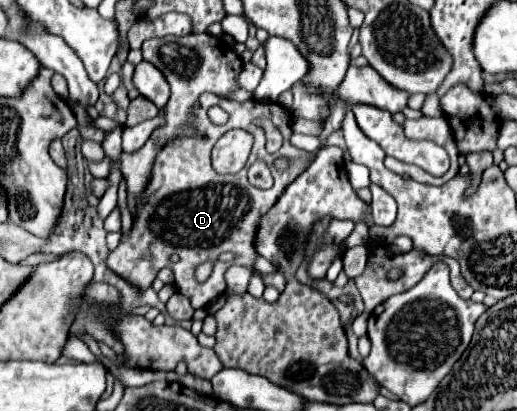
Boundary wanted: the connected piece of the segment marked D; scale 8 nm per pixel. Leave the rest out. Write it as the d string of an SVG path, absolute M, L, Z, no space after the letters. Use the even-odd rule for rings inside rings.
M205 94L201 96L201 100L197 102L197 116L193 120L193 126L195 128L201 128L201 132L205 132L207 138L181 138L177 142L169 142L157 156L155 164L153 164L153 180L149 184L149 192L145 192L145 196L141 198L141 204L137 208L137 220L133 222L133 230L121 238L119 246L109 254L107 258L107 266L117 272L119 276L123 276L125 280L137 284L139 288L147 288L151 284L151 280L155 280L155 274L157 270L161 270L163 266L171 268L173 274L175 274L175 288L177 292L181 292L183 296L189 298L191 306L193 308L205 308L211 300L219 298L223 292L225 292L225 280L223 280L223 274L225 270L231 266L231 264L241 264L245 268L249 268L253 274L261 276L261 272L255 270L255 260L257 260L257 250L255 250L255 238L257 238L257 230L259 230L259 220L263 214L269 212L269 208L277 202L277 198L283 194L283 190L301 174L309 168L309 162L311 162L311 152L307 150L301 150L301 148L295 148L291 144L291 134L293 134L293 128L291 128L291 112L281 106L279 102L273 102L273 104L265 104L265 102L259 102L259 100L247 100L247 102L235 102L235 100L227 100L227 98L221 98L217 94ZM211 106L221 106L227 114L229 114L229 120L221 126L213 124L207 116L207 110ZM259 118L269 118L277 128L279 132L283 134L283 146L279 148L279 156L287 156L289 158L289 170L285 172L277 172L273 168L273 160L275 160L275 154L267 154L265 150L265 130L261 126L255 124L255 120ZM233 128L243 128L247 132L251 132L255 136L255 142L253 142L253 150L251 150L251 156L249 156L249 162L247 164L253 164L255 160L263 160L269 168L271 168L271 174L275 176L275 184L271 190L257 190L255 186L249 184L247 180L247 172L239 172L239 174L217 174L213 168L211 168L211 148L215 144L215 136L223 136L225 132L233 130ZM223 252L233 252L237 254L237 258L233 262L219 262L219 254ZM177 254L179 256L179 262L171 262L169 256ZM203 262L211 262L213 264L213 272L211 276L205 280L205 282L197 282L195 278L195 270L199 264Z

